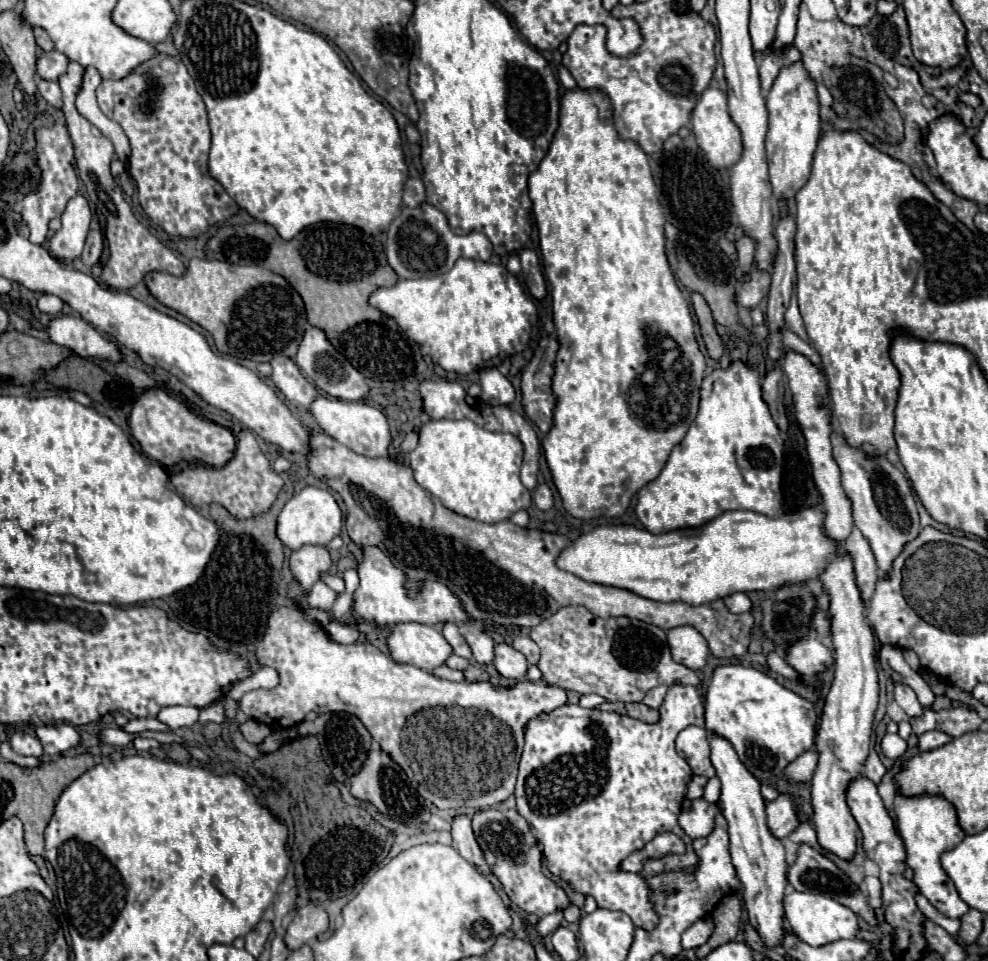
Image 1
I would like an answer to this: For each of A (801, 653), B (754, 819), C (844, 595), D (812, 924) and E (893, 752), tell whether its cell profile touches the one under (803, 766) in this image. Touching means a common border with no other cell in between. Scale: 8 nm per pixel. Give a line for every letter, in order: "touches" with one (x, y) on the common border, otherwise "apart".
A: apart
B: apart
C: touches (817, 763)
D: apart
E: apart

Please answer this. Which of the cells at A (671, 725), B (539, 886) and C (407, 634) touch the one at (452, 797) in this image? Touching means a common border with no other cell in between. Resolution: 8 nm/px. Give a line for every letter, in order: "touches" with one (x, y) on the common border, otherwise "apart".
A: touches (534, 717)
B: touches (486, 807)
C: touches (406, 663)

